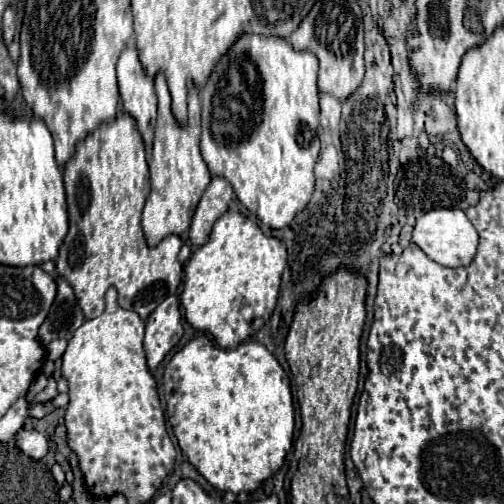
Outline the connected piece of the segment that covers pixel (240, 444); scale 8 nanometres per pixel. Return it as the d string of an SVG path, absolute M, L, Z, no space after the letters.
M198 335L172 355L164 369L164 397L172 431L182 453L220 491L254 491L264 479L278 471L292 447L294 405L290 379L276 357L256 341L240 343L232 349L218 347L210 337Z

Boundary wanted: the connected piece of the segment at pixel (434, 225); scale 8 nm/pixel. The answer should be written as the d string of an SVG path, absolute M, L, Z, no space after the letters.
M432 209L416 221L412 241L432 261L436 261L444 267L460 267L460 265L468 265L474 259L476 247L478 247L478 231L468 221L468 217L462 209Z

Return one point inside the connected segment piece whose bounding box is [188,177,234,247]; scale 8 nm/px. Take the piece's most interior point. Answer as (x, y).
(217, 197)

